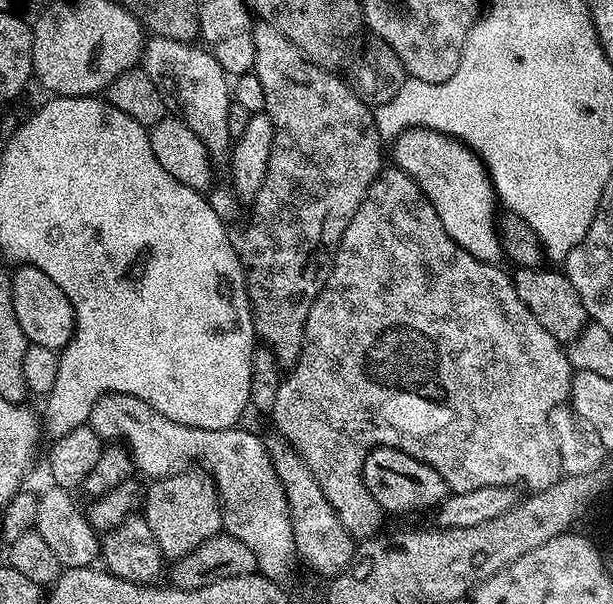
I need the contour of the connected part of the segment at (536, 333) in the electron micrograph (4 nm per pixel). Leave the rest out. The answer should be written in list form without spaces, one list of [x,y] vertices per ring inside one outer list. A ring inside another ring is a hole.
[[[383,169],[379,173],[368,189],[360,209],[356,209],[348,229],[344,229],[342,240],[334,252],[334,261],[330,265],[330,275],[308,313],[306,340],[298,362],[289,368],[280,385],[280,393],[276,393],[272,418],[278,426],[277,434],[307,463],[329,504],[335,509],[336,516],[343,522],[344,529],[355,540],[377,536],[378,526],[384,518],[381,505],[373,499],[362,481],[365,457],[379,447],[394,448],[426,462],[442,475],[452,493],[490,487],[516,487],[520,482],[525,483],[527,490],[535,491],[550,488],[561,479],[564,468],[559,450],[555,447],[550,415],[552,409],[563,406],[569,400],[574,370],[565,348],[532,316],[528,307],[520,301],[513,278],[509,274],[505,275],[502,270],[501,266],[484,265],[482,259],[472,257],[460,249],[460,245],[452,241],[448,233],[444,233],[444,225],[440,225],[436,209],[432,209],[428,197],[424,197],[416,181],[397,169]]]

